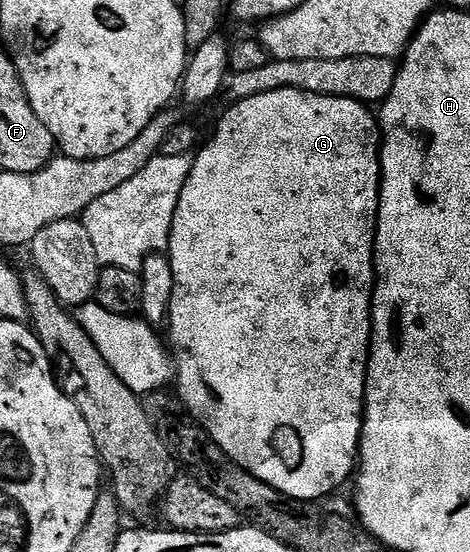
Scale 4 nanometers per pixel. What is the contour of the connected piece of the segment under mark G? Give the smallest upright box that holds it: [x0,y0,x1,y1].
[77,89,383,503]

